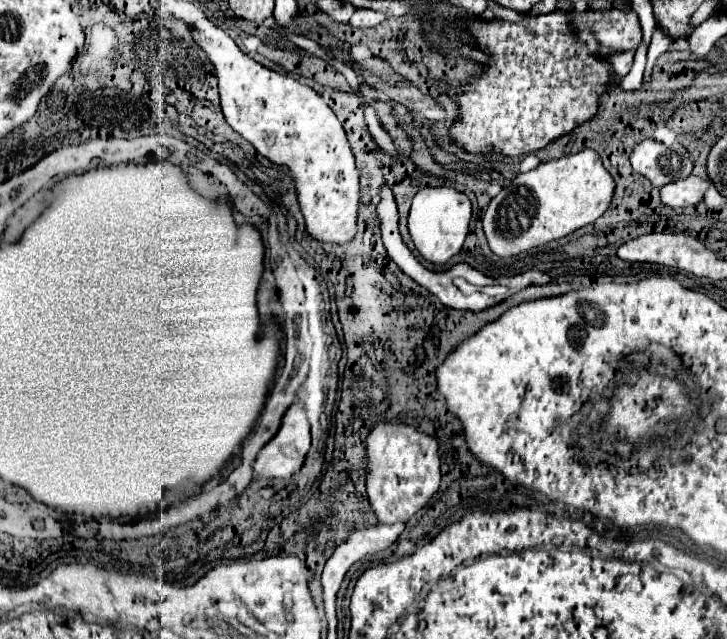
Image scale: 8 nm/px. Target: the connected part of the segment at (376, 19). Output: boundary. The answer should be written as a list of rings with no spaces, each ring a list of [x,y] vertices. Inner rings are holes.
[[[357,9],[351,17],[351,25],[353,27],[377,27],[385,21],[385,13],[377,13],[377,11],[371,11],[371,9]]]

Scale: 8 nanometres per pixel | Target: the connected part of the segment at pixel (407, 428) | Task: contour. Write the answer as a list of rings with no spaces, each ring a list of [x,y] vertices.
[[[377,423],[365,439],[367,497],[379,523],[409,521],[439,489],[439,443],[407,423]]]

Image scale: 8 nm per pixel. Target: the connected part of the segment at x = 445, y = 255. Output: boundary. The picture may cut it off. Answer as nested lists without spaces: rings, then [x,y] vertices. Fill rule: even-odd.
[[[425,187],[413,197],[409,211],[409,235],[421,257],[433,265],[445,265],[461,251],[469,231],[469,219],[471,201],[463,193],[455,191],[453,187]]]

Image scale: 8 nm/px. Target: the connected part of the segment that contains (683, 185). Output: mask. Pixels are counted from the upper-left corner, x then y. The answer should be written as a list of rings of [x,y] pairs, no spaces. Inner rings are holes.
[[[689,175],[687,179],[679,179],[661,187],[661,203],[667,207],[691,207],[703,201],[705,191],[709,189],[709,181]]]

